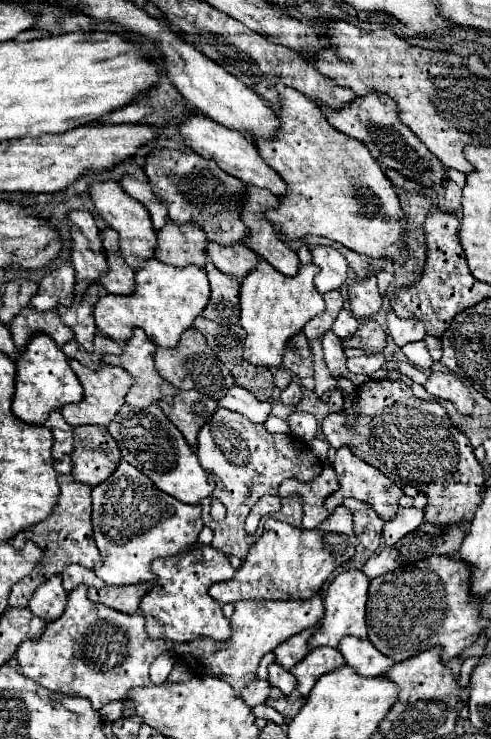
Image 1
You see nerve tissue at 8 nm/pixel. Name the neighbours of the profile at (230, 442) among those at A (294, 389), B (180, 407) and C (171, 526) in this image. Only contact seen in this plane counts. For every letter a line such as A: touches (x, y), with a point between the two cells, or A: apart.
A: apart
B: touches (203, 425)
C: touches (201, 514)

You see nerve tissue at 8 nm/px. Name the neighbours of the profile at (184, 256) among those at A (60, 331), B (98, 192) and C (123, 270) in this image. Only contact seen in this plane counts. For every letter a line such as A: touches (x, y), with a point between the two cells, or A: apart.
A: apart
B: touches (155, 243)
C: apart

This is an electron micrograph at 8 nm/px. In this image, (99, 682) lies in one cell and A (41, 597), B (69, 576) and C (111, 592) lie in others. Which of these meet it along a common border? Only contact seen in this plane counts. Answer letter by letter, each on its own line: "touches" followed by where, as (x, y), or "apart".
A: touches (60, 612)
B: touches (78, 585)
C: touches (108, 605)

